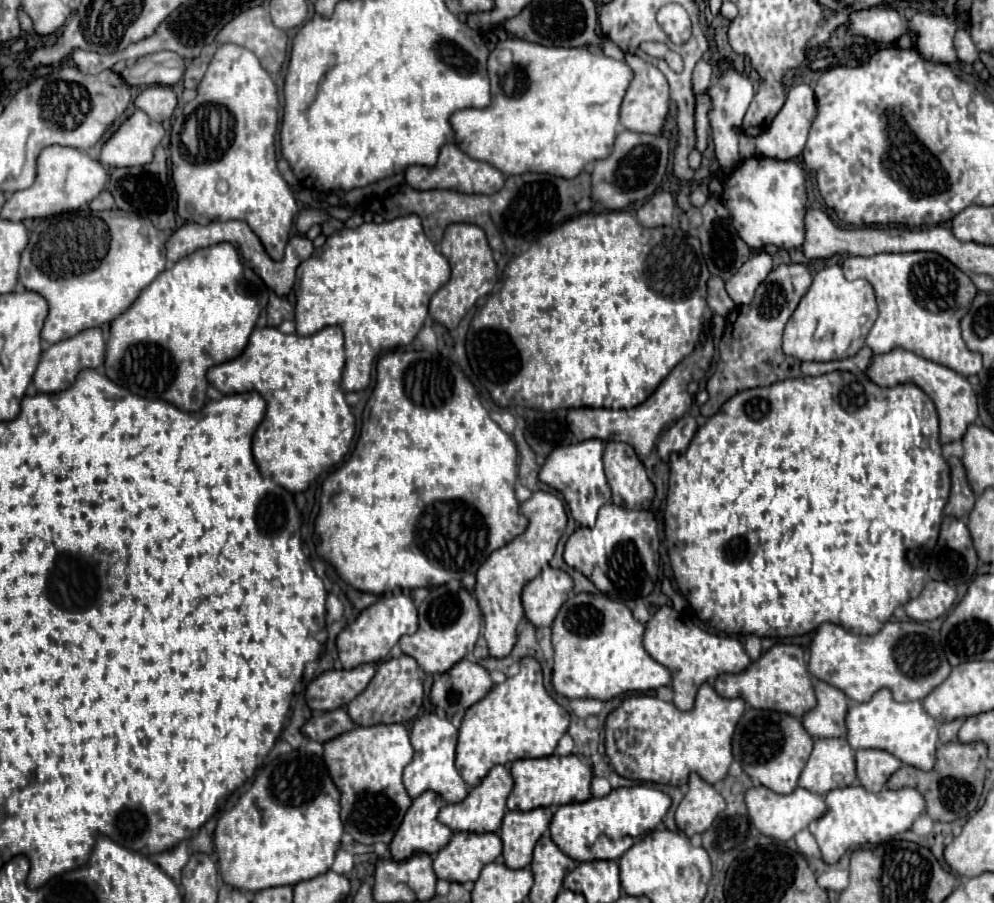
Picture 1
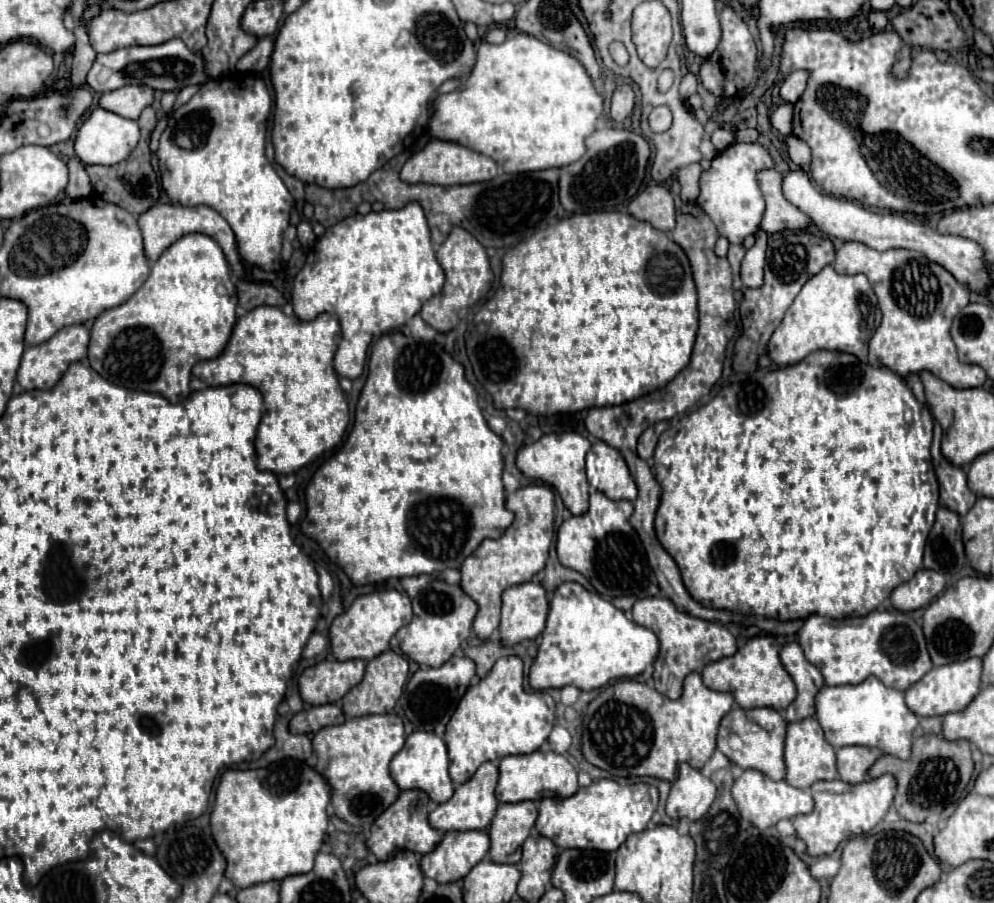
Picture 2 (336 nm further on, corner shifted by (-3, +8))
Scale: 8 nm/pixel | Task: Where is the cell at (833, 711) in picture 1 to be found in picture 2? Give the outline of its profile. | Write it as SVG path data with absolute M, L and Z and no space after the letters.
M787 643L781 649L781 661L797 685L797 699L787 707L785 719L789 723L803 721L815 715L815 697L825 685L821 671L811 665L797 643Z

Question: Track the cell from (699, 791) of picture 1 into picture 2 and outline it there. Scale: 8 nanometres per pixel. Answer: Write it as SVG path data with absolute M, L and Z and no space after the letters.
M689 763L679 765L679 777L671 785L667 799L667 815L671 819L687 817L689 821L699 821L717 797L715 783L701 771L693 769Z

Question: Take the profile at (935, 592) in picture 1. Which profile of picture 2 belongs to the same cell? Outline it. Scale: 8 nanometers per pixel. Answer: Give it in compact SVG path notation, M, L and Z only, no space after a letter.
M921 569L907 583L901 583L891 593L891 603L899 611L915 611L929 601L933 601L945 589L945 577L941 573L933 573L929 569Z

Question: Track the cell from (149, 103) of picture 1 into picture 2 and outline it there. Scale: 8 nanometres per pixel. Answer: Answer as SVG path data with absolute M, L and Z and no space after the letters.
M125 85L121 89L103 93L99 105L127 119L139 119L141 111L155 101L155 91L147 85Z

